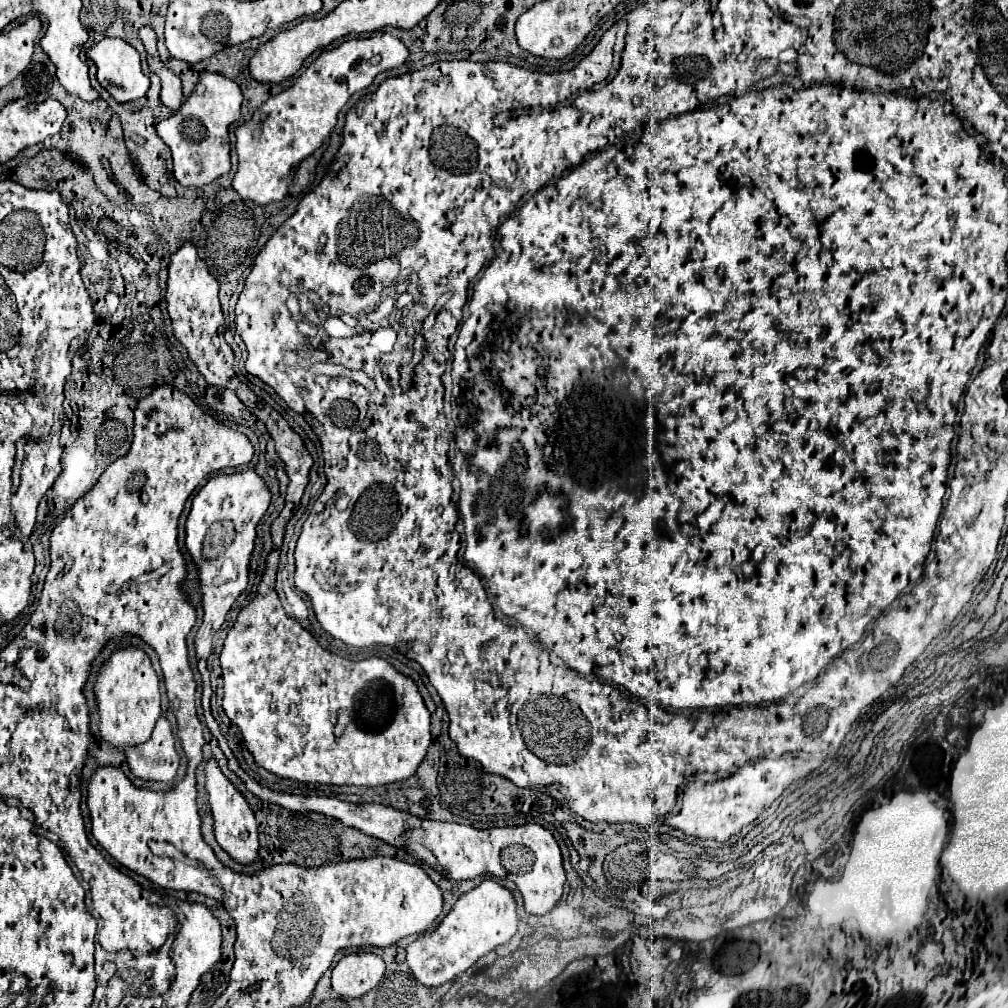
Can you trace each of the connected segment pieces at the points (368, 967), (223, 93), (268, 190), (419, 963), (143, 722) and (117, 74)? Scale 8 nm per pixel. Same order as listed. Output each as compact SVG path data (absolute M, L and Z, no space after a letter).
M376 953L344 955L332 969L332 989L340 997L362 997L384 977L386 963Z
M204 73L190 97L168 119L156 125L158 137L166 141L172 151L174 177L184 187L202 187L228 173L230 169L230 141L228 127L240 119L242 91L236 81L220 73Z
M378 33L368 39L348 39L334 49L322 51L288 89L270 97L260 107L260 113L266 115L260 141L252 141L248 123L236 129L238 169L232 179L232 187L238 197L260 207L282 201L294 177L294 169L324 143L350 95L366 89L378 73L402 65L406 57L408 49L404 43L388 33Z
M482 881L478 887L464 893L460 901L454 903L452 911L442 919L442 923L434 931L418 937L406 947L408 965L416 981L420 981L422 985L444 985L464 969L472 967L480 957L508 943L516 935L516 925L518 915L514 893L494 881Z
M134 647L116 649L102 665L96 677L94 695L98 709L98 737L102 743L112 745L114 749L126 753L136 745L144 745L152 735L152 729L160 717L160 691L158 675L152 667L150 657Z
M102 39L94 47L90 47L86 51L86 55L98 67L98 75L96 77L100 81L100 85L112 95L114 101L118 101L118 103L136 101L140 97L144 97L146 91L150 89L150 79L140 69L140 55L126 41L122 41L122 39Z

